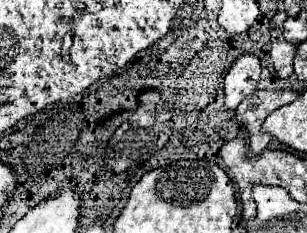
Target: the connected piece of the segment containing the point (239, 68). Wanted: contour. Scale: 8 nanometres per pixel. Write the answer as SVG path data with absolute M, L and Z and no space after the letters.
M242 55L234 61L224 77L226 109L234 111L244 97L256 91L260 79L260 61L256 55Z

